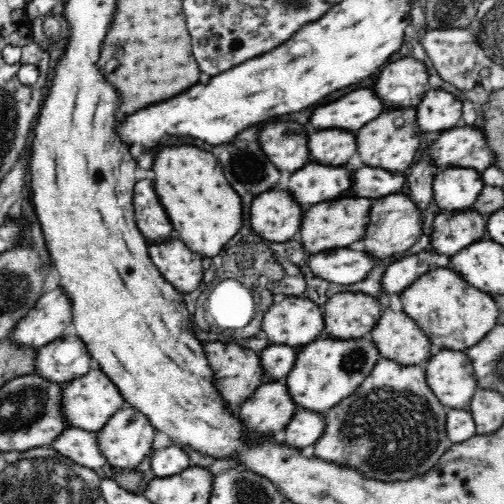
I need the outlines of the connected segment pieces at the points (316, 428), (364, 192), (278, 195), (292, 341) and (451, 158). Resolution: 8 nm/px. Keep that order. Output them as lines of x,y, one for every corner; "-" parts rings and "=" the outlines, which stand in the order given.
298,410
292,418
292,422
286,426
286,436
284,442
288,442
288,446
300,446
306,448
310,444
314,444
322,432
324,432
324,416
322,414
312,414
306,410
=
364,166
356,170
356,182
352,184
352,196
380,198
380,196
400,193
402,186
406,186
406,176
=
287,189
264,191
252,202
250,232
265,242
281,243
296,237
303,220
304,208
295,202
=
304,296
285,297
278,304
272,304
262,315
261,336
268,344
282,344
291,347
301,347
309,342
315,341
322,334
324,319
322,319
322,306
312,300
304,299
=
456,126
441,131
440,136
428,144
426,152
432,156
431,162
441,169
467,167
482,172
495,165
495,156
491,152
491,148
487,146
487,139
484,137
482,129
474,129
471,126

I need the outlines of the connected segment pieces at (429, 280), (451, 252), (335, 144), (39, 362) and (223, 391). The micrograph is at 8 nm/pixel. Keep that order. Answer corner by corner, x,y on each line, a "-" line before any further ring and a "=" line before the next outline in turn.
436,268
420,276
400,293
399,299
401,310
416,321
434,346
434,351
448,349
464,352
478,344
498,321
499,307
494,297
474,288
450,268
=
444,211
432,222
429,250
453,257
459,250
487,237
487,218
478,211
=
320,130
310,134
308,148
312,160
342,166
356,154
356,136
346,130
=
66,336
38,349
34,373
64,384
84,376
90,370
90,360
86,343
78,336
=
208,342
203,349
214,371
219,394
228,406
247,401
265,383
261,360
252,350
222,342

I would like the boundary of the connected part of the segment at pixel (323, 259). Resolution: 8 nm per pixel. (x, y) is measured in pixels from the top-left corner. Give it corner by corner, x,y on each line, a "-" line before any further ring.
356,246
309,255
306,265
317,278
344,286
364,280
375,261

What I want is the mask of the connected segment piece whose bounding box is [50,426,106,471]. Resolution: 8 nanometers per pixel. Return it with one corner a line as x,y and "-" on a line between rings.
68,426
50,446
78,465
95,471
106,468
106,457
98,449
96,433

